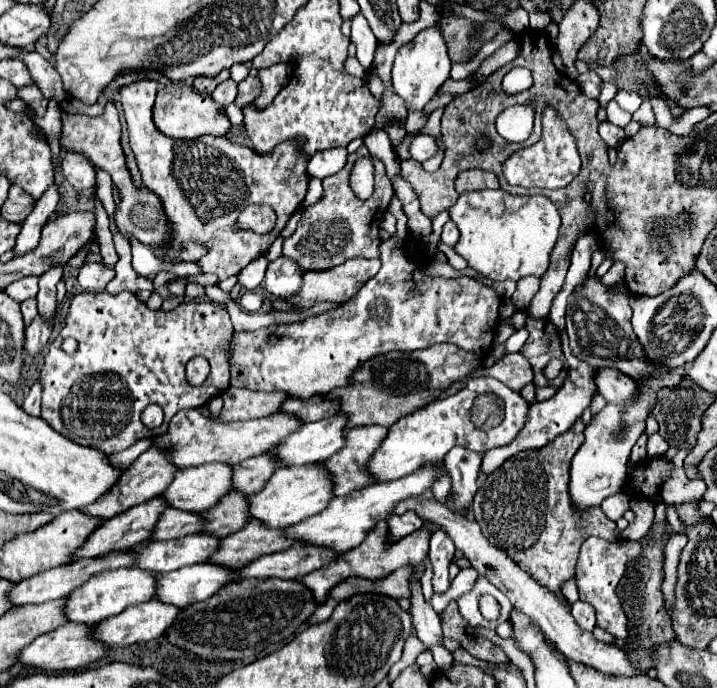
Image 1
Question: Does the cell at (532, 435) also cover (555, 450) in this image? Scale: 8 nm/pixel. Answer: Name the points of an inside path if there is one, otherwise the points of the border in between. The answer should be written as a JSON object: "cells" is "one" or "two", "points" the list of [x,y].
{"cells":"two","points":[[503,462],[516,455],[516,453],[544,447],[544,445],[553,441],[558,435],[564,434],[570,427],[573,427],[574,423],[579,419]]}

